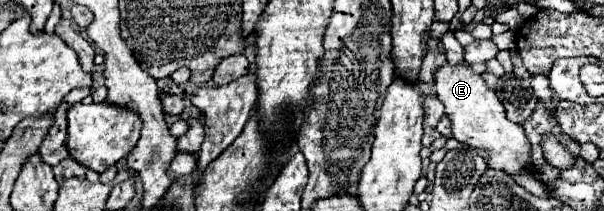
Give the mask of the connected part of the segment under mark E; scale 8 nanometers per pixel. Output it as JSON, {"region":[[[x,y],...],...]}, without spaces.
{"region":[[[448,61],[434,73],[434,85],[438,99],[446,107],[446,115],[452,121],[452,137],[468,147],[480,147],[490,153],[488,165],[492,169],[506,171],[510,175],[518,173],[532,173],[526,169],[528,165],[528,139],[524,135],[524,129],[518,123],[512,123],[506,119],[504,107],[500,99],[496,97],[494,89],[484,83],[484,79],[472,71],[468,63],[462,65],[450,65]]]}

